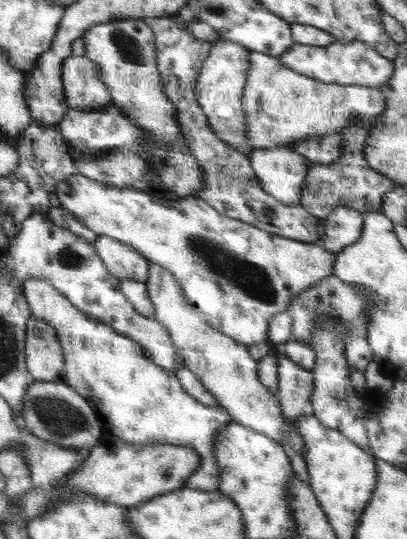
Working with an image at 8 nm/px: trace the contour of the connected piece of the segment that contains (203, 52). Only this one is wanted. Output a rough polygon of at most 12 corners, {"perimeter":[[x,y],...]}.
{"perimeter":[[150,22],[163,91],[203,169],[193,196],[277,236],[318,243],[323,220],[267,194],[195,98],[212,43]]}

